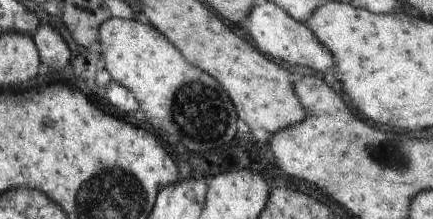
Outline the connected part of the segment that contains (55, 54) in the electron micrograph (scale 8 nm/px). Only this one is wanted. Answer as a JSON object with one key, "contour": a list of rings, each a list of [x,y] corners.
{"contour":[[[40,24],[31,36],[39,51],[40,63],[45,63],[51,71],[61,71],[69,63],[67,43],[51,25]]]}

